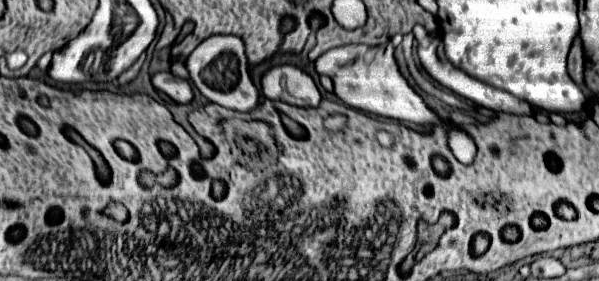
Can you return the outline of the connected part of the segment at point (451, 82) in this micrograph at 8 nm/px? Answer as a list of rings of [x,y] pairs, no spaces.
[[[416,26],[412,32],[414,32],[414,38],[416,38],[416,42],[418,42],[418,58],[420,58],[422,66],[424,66],[424,70],[426,70],[436,82],[440,82],[442,86],[446,86],[446,88],[450,88],[452,92],[460,94],[462,98],[472,100],[474,104],[478,104],[478,106],[482,106],[482,108],[496,110],[496,112],[508,112],[508,114],[532,114],[532,106],[530,106],[528,102],[524,102],[522,98],[516,98],[516,96],[512,96],[512,94],[508,94],[508,92],[504,92],[504,90],[500,90],[500,88],[494,88],[494,86],[490,86],[490,84],[486,84],[486,82],[480,82],[480,80],[468,76],[468,74],[462,72],[460,68],[454,68],[454,66],[446,60],[446,56],[444,56],[440,30],[438,30],[436,37],[430,36],[424,26]]]

